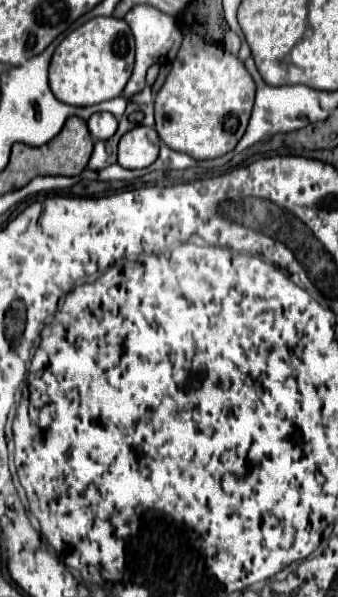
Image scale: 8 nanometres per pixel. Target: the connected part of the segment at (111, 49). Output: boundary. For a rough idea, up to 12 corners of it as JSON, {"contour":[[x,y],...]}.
{"contour":[[97,16],[57,46],[57,100],[93,106],[131,76],[131,28]]}

